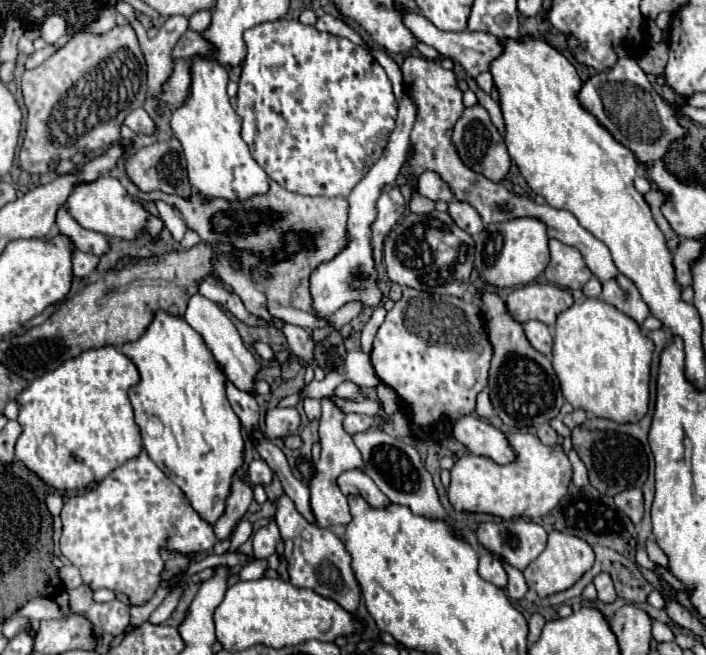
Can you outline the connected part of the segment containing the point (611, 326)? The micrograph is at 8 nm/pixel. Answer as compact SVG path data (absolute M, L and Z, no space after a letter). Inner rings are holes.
M584 298L574 306L558 314L554 326L554 360L552 366L560 378L560 388L564 398L582 410L590 410L600 418L610 418L614 422L640 422L648 412L650 402L650 366L654 344L648 336L640 332L640 326L620 312L616 306L604 302L602 298Z

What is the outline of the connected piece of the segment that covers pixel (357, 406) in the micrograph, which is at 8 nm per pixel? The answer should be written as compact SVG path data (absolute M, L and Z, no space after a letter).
M336 398L336 404L346 412L358 412L358 414L368 414L374 416L380 412L380 402L378 400L364 400L364 402L348 402L348 400L340 400Z

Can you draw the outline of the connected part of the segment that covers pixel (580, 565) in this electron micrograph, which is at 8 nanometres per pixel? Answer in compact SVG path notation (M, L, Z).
M554 530L548 534L546 550L524 570L524 578L528 582L528 588L534 590L538 598L546 598L550 594L572 588L580 580L580 576L592 568L592 564L594 564L594 552L584 540Z

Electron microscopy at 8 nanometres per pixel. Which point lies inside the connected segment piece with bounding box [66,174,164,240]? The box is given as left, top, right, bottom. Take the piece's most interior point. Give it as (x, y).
(104, 206)

